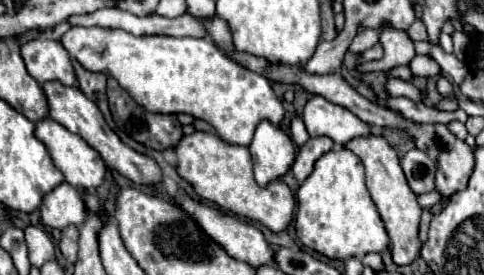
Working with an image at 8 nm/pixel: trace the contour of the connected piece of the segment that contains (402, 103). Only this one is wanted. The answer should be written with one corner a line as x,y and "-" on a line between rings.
396,97
396,99
384,99
382,105
396,109
398,113
402,113
406,119
416,121
416,123
450,123
450,121
460,121
466,123
468,115
464,109
456,109
456,111
440,111
432,105
426,103
414,103
406,97

